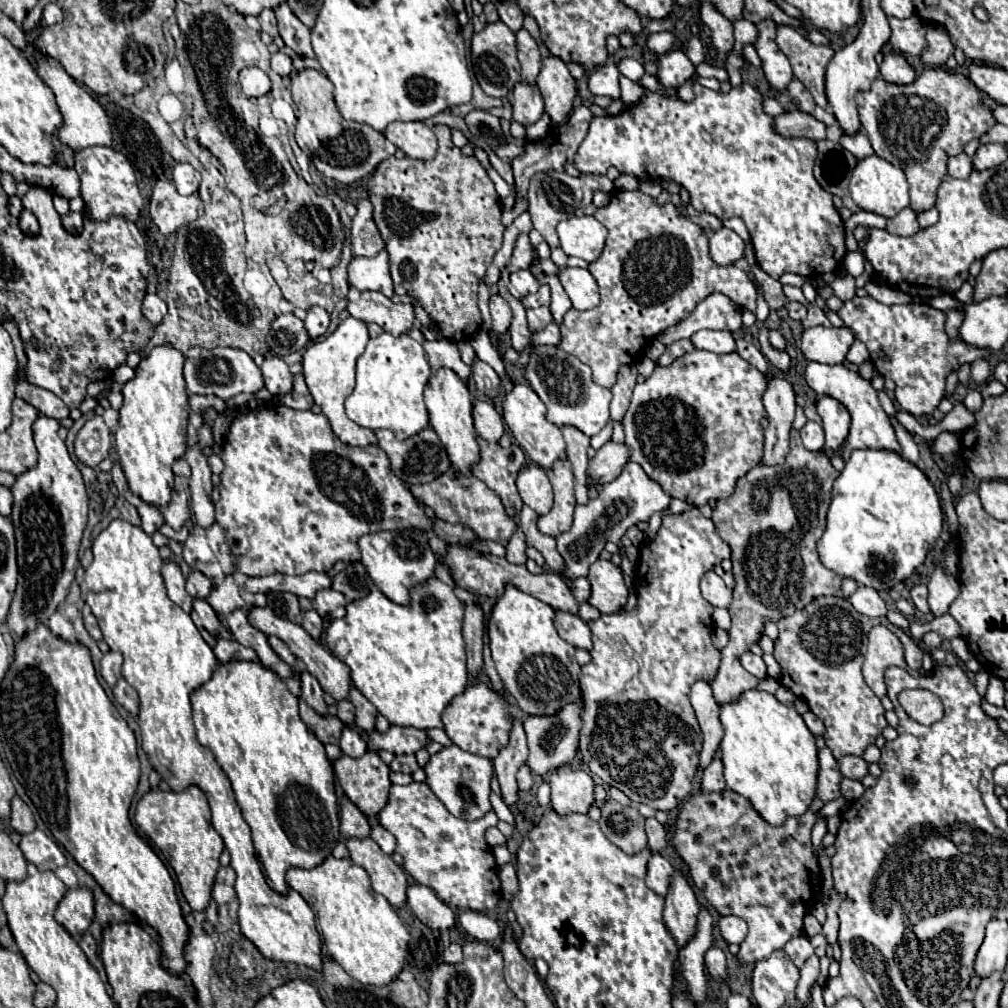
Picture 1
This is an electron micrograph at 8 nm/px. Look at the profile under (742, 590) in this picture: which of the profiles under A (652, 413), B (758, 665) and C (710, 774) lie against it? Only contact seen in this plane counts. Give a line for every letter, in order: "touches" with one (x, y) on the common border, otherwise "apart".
A: touches (736, 482)
B: touches (745, 668)
C: apart

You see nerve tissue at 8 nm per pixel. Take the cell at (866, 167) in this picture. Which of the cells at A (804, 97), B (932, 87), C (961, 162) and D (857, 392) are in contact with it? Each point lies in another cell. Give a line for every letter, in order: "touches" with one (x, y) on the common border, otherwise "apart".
A: apart
B: touches (901, 170)
C: apart
D: apart

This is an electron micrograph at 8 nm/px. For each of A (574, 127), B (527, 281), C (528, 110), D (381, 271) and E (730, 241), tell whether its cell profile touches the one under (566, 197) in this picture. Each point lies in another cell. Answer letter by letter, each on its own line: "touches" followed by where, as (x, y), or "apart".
A: touches (531, 177)
B: apart
C: apart
D: apart
E: apart

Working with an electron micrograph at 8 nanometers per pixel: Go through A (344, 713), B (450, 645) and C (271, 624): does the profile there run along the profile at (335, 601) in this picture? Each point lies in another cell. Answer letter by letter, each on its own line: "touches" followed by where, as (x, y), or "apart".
A: apart
B: touches (339, 618)
C: apart

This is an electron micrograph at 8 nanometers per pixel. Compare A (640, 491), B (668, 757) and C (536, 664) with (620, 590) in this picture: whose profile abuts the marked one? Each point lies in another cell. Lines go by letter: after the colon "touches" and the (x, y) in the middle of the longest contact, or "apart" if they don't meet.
A: touches (589, 566)
B: touches (612, 612)
C: apart

